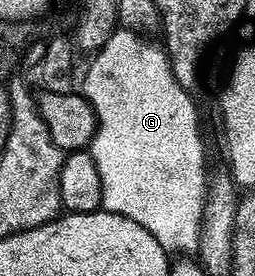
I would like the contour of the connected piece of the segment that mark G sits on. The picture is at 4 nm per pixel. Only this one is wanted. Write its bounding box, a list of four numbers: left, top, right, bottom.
[83,29,207,257]

